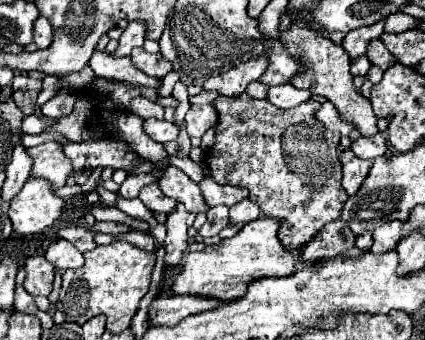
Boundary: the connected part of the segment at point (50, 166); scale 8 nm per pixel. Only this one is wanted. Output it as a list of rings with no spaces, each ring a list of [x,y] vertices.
[[[45,142],[41,146],[27,148],[27,154],[33,158],[31,178],[49,180],[53,190],[65,186],[65,178],[71,174],[73,166],[57,142]]]

